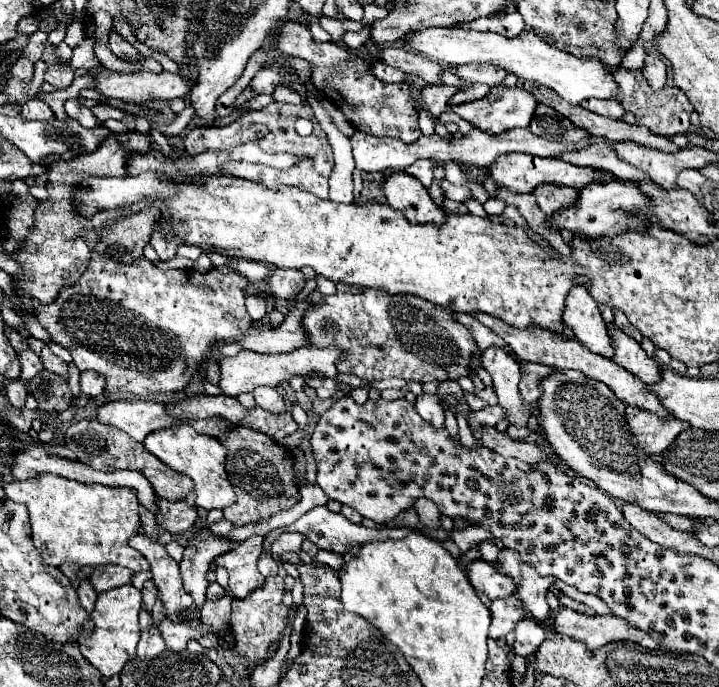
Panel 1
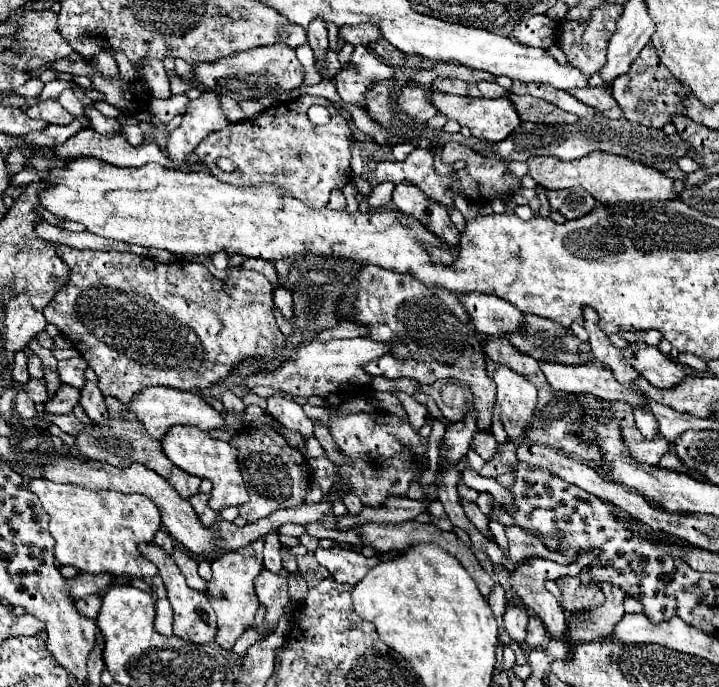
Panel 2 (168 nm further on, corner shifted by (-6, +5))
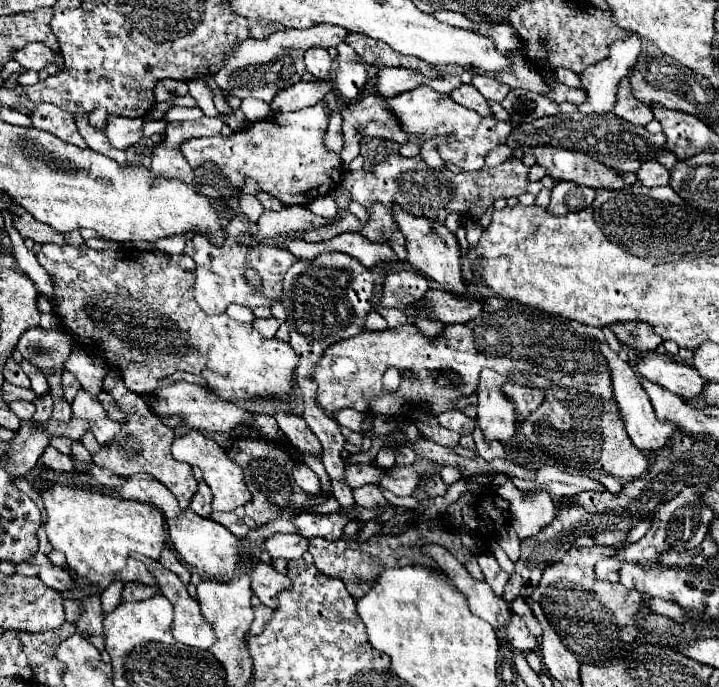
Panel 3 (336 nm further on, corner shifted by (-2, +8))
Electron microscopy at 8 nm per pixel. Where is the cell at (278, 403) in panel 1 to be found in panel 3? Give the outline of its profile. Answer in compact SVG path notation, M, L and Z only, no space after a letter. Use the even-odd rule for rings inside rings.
M276 412L274 414L280 430L284 432L284 436L288 438L288 442L300 450L300 452L308 452L320 458L322 446L318 442L318 438L312 434L312 430L308 428L308 424L304 422L304 418L290 414L290 412Z

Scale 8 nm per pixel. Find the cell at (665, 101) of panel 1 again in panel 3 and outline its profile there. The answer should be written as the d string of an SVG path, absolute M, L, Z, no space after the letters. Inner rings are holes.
M624 78L624 82L620 82L620 86L618 86L618 100L616 100L616 106L612 112L618 118L624 118L626 122L636 124L636 126L646 126L652 120L650 106L644 102L636 102L636 98L632 98L628 78Z

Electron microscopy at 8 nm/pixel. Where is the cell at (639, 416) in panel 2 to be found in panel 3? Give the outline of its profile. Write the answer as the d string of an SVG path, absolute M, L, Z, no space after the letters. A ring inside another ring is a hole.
M600 344L600 350L602 354L606 356L608 360L608 366L612 370L612 386L614 386L614 398L620 406L620 412L622 412L622 418L624 418L624 426L626 426L626 434L630 436L632 444L642 450L642 452L652 452L652 450L660 450L660 448L666 448L670 444L670 436L674 434L676 430L676 424L674 422L660 422L652 410L652 404L648 402L648 396L644 394L644 388L640 386L638 378L634 376L632 368L628 366L628 362L620 360L616 352L612 352L608 348L608 344Z

